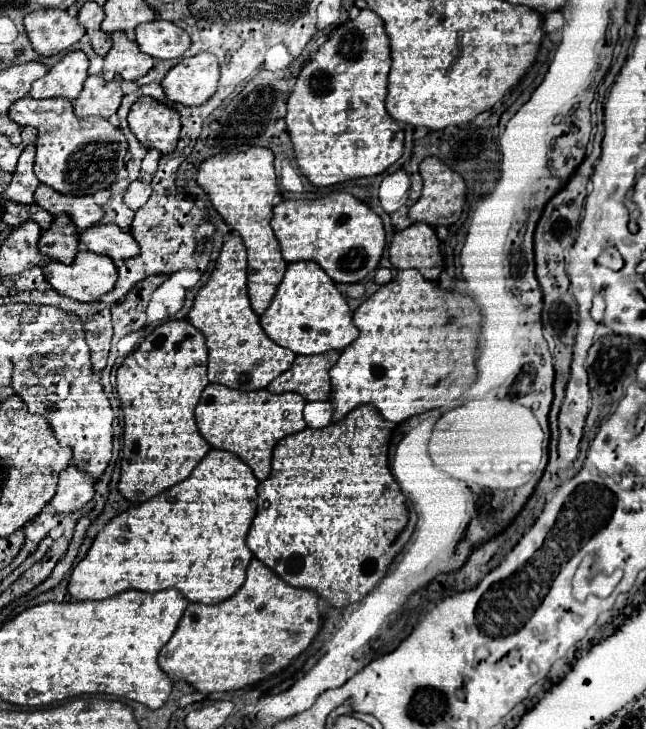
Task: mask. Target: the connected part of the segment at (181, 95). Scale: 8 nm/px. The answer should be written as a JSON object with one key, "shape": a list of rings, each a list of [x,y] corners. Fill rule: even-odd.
{"shape":[[[211,53],[181,59],[165,77],[163,89],[169,101],[193,107],[203,105],[217,89],[219,63]]]}

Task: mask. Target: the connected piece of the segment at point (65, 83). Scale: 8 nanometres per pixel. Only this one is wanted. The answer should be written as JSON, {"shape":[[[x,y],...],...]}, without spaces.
{"shape":[[[71,51],[57,65],[53,65],[45,77],[31,85],[29,95],[35,99],[65,97],[73,101],[81,93],[83,81],[87,79],[87,67],[87,55],[83,51]]]}

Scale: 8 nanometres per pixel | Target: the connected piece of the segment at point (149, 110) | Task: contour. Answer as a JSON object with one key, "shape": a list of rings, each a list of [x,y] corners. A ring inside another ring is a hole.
{"shape":[[[141,97],[131,105],[129,127],[133,135],[147,147],[171,153],[179,141],[179,113],[151,97]]]}

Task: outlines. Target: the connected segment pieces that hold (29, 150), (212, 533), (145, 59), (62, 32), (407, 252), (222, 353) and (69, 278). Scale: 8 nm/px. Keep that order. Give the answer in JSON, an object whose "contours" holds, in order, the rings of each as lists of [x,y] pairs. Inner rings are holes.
{"contours":[[[[27,145],[17,161],[17,169],[13,173],[11,183],[1,193],[1,197],[29,205],[33,203],[33,193],[39,185],[39,179],[33,173],[33,161],[35,161],[35,145]]],[[[211,449],[193,469],[189,479],[169,487],[145,503],[129,507],[97,533],[89,553],[71,573],[67,585],[69,595],[75,601],[101,601],[129,589],[157,593],[173,587],[193,603],[215,605],[229,599],[243,585],[245,569],[253,559],[253,553],[245,547],[245,537],[257,511],[257,483],[253,471],[233,453]]],[[[117,31],[111,37],[113,37],[113,47],[107,53],[103,67],[105,81],[111,81],[117,75],[127,81],[135,81],[153,67],[153,57],[141,53],[137,49],[137,43],[129,41],[125,33]]],[[[37,9],[25,15],[25,29],[33,49],[51,57],[81,41],[85,27],[63,9]]],[[[413,223],[393,235],[389,261],[395,269],[417,269],[429,281],[437,281],[443,271],[443,255],[435,231],[425,223]]],[[[231,235],[225,241],[209,281],[195,295],[187,321],[205,337],[209,349],[209,383],[219,383],[237,391],[265,389],[295,361],[293,351],[281,349],[277,343],[267,339],[259,325],[259,317],[251,309],[247,297],[247,253],[241,237],[237,235]]],[[[79,251],[73,259],[71,265],[61,265],[57,261],[49,261],[45,267],[43,267],[43,275],[45,279],[51,283],[51,287],[65,295],[65,297],[71,297],[71,299],[77,299],[77,301],[95,301],[97,297],[109,293],[113,287],[115,287],[115,281],[117,281],[117,267],[115,263],[105,257],[105,255],[97,255],[93,251]]]]}

